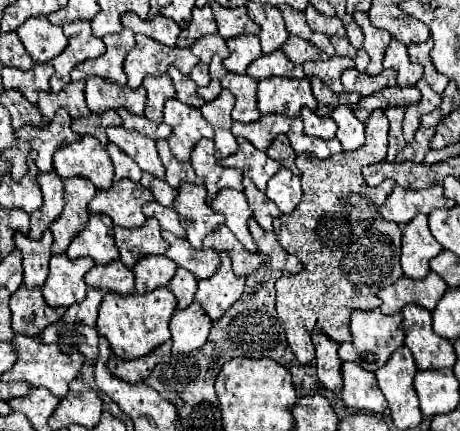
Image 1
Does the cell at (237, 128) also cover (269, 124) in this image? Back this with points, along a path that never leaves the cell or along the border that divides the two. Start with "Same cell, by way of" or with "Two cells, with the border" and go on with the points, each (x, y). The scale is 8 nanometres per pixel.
Same cell, by way of (254, 134)

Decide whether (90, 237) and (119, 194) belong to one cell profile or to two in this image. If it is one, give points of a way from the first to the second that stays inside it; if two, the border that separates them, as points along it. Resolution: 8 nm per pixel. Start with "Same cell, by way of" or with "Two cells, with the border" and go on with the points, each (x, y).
Two cells, with the border (89, 213), (107, 215), (110, 219), (112, 219), (113, 224), (115, 226)

